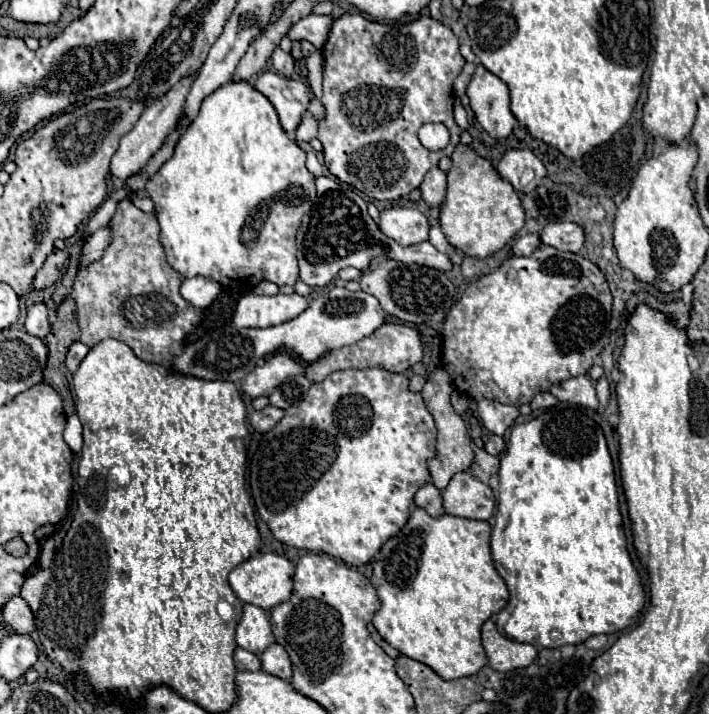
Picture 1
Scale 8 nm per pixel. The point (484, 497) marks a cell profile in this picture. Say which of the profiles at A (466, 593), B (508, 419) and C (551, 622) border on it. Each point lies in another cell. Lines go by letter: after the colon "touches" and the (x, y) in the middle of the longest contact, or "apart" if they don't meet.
A: touches (467, 518)
B: apart
C: touches (495, 506)

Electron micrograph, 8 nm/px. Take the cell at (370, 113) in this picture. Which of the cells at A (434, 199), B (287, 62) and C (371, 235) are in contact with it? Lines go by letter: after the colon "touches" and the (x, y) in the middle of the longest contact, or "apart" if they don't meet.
A: touches (426, 175)
B: apart
C: touches (348, 184)

